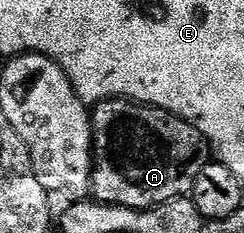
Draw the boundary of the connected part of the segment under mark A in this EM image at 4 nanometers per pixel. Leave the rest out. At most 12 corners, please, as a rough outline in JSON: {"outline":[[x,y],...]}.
{"outline":[[123,97],[91,109],[91,193],[156,209],[189,197],[211,146]]}

